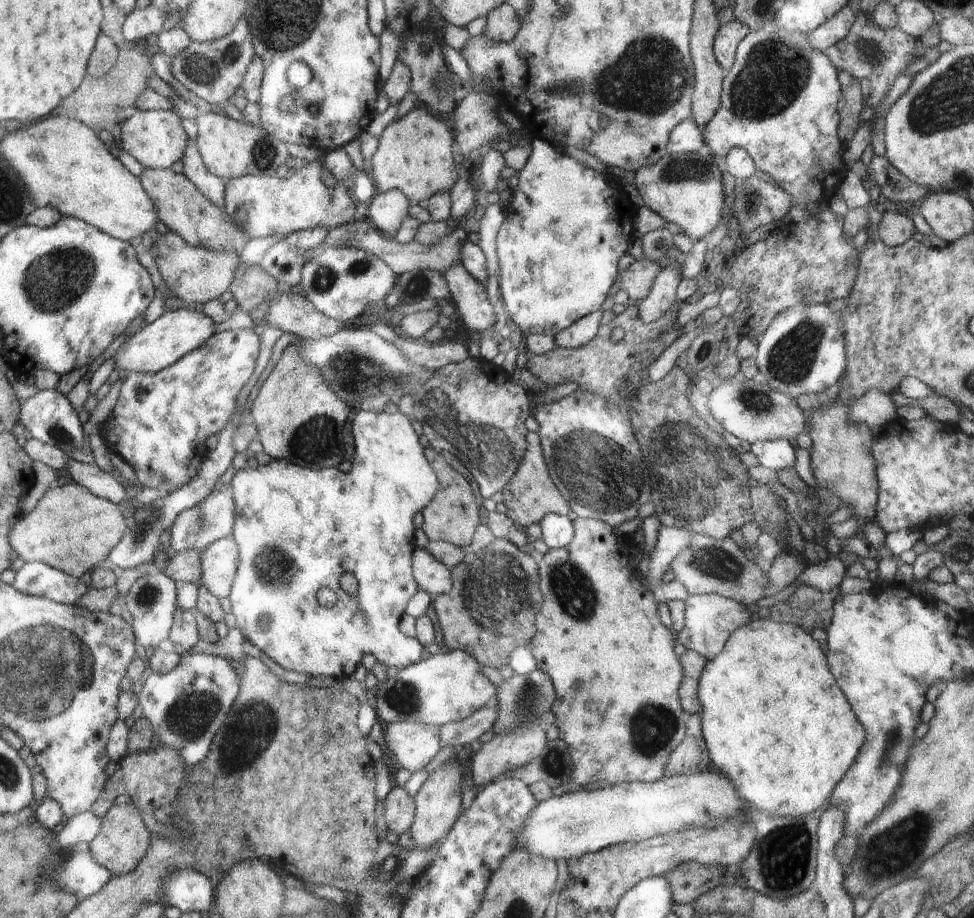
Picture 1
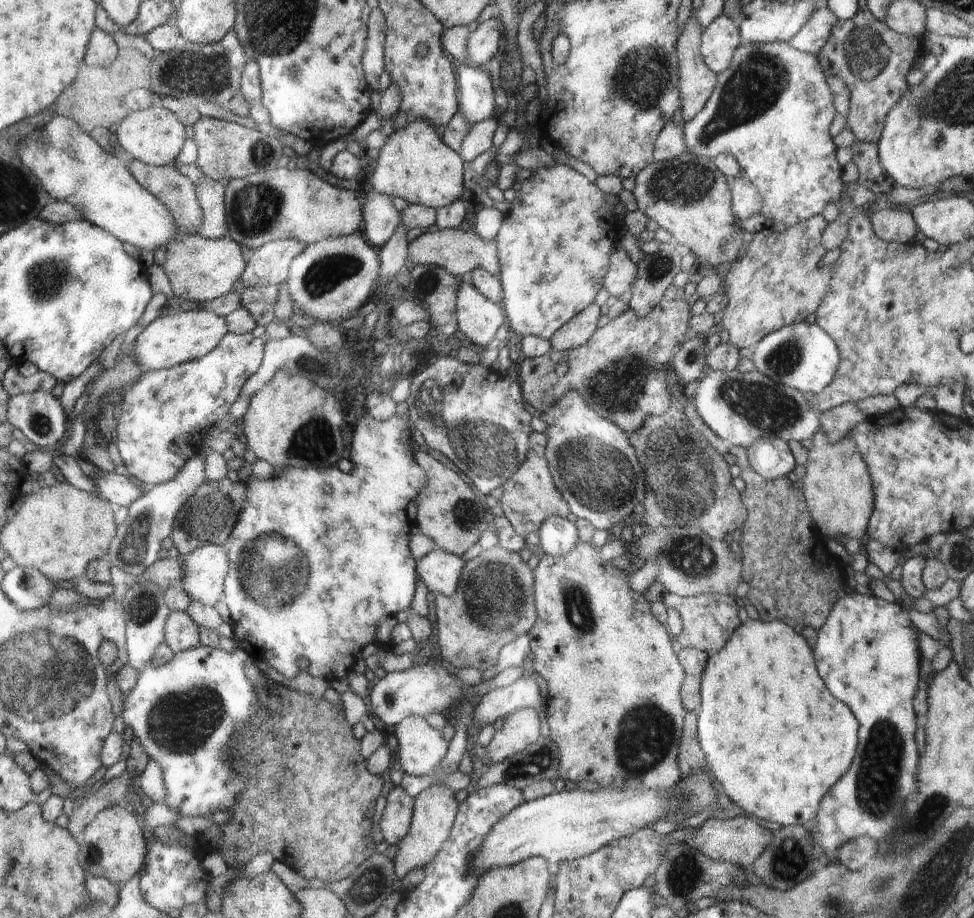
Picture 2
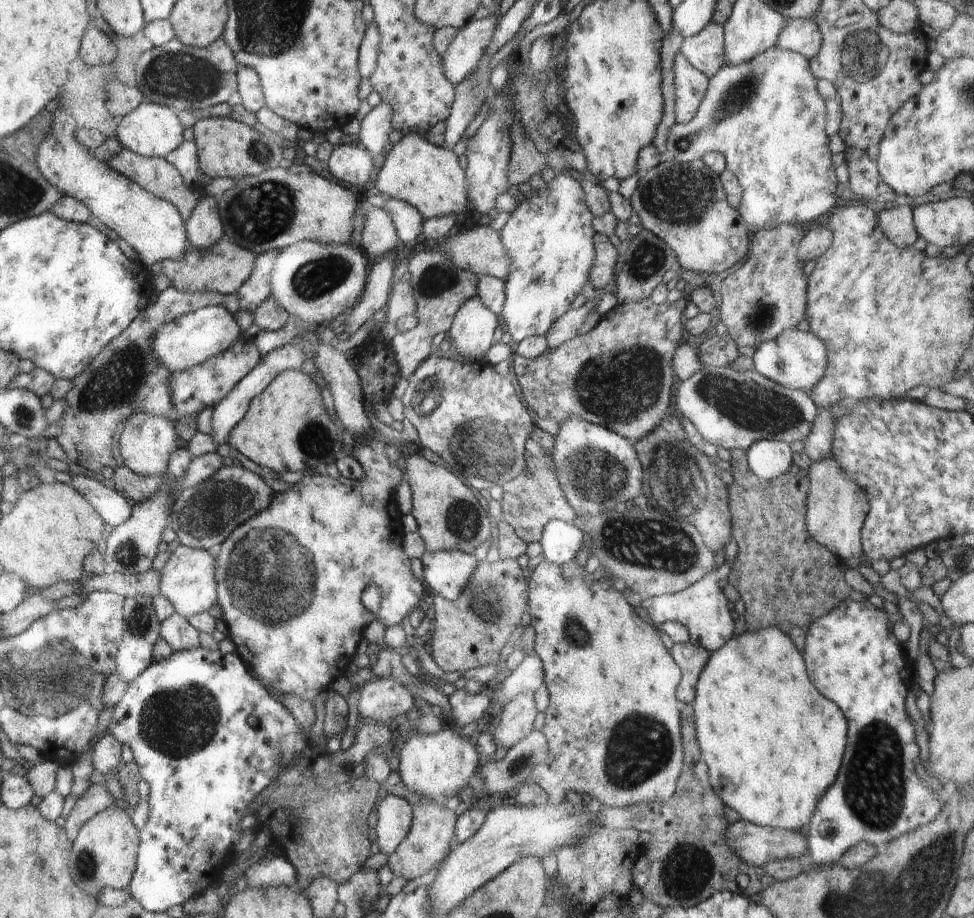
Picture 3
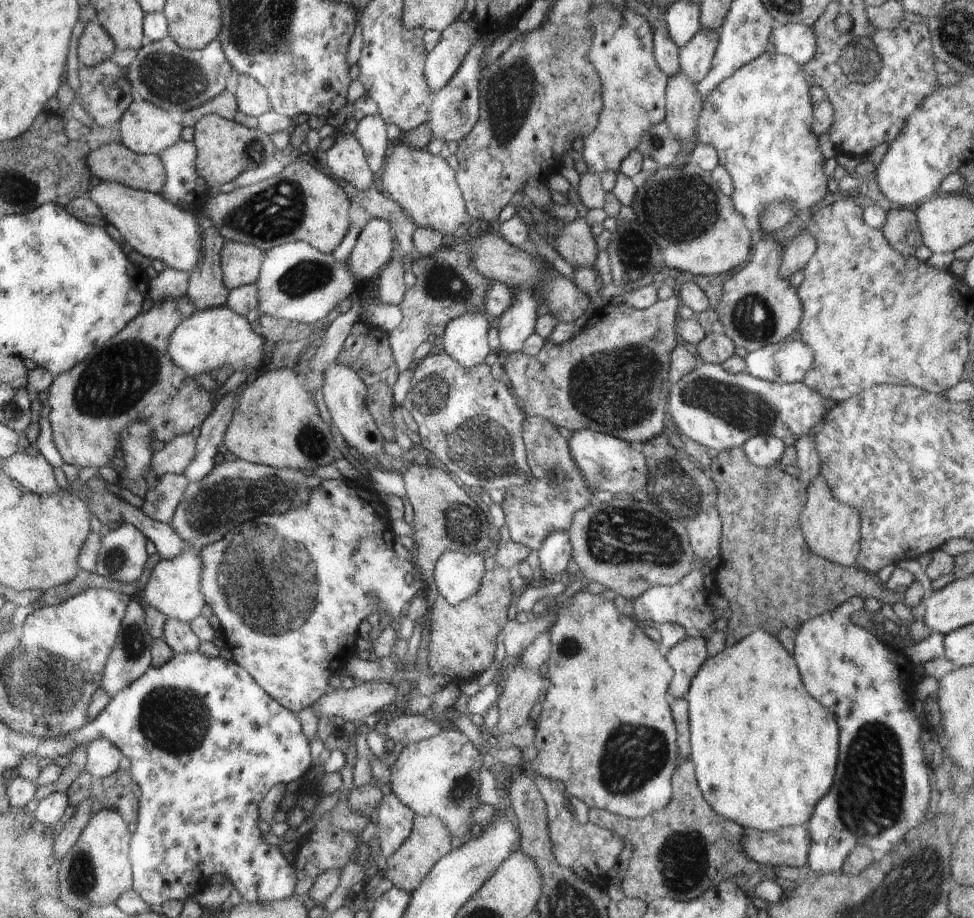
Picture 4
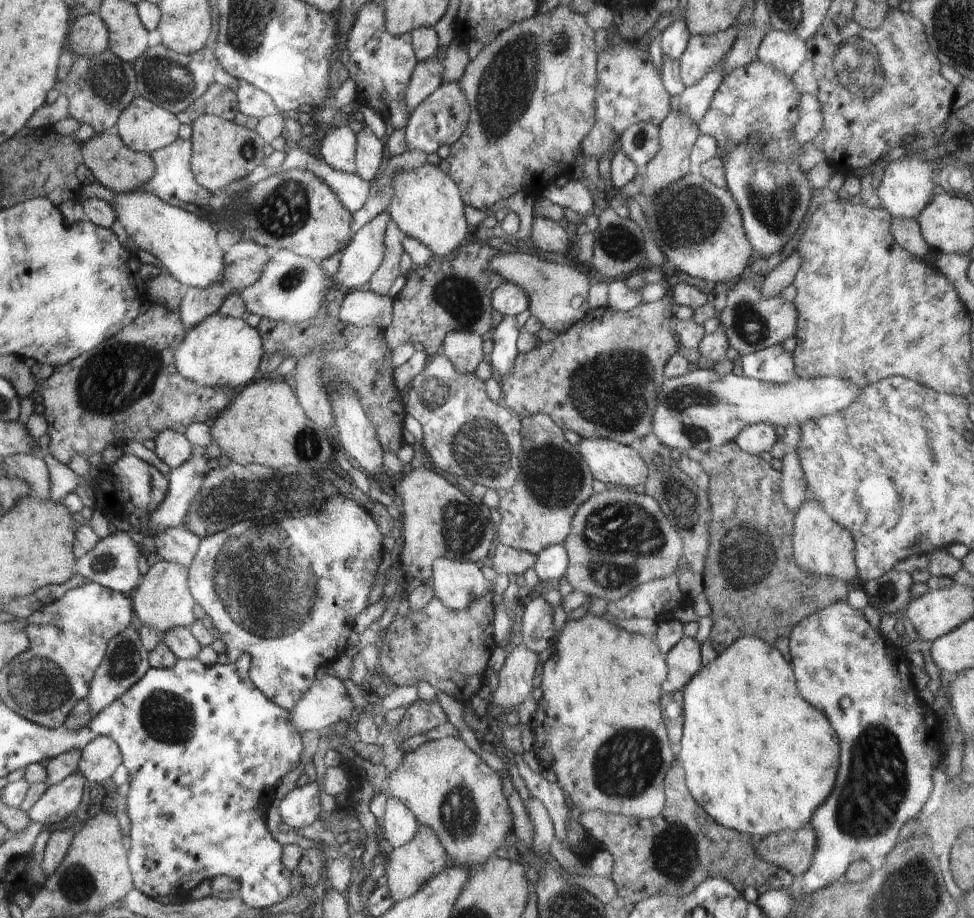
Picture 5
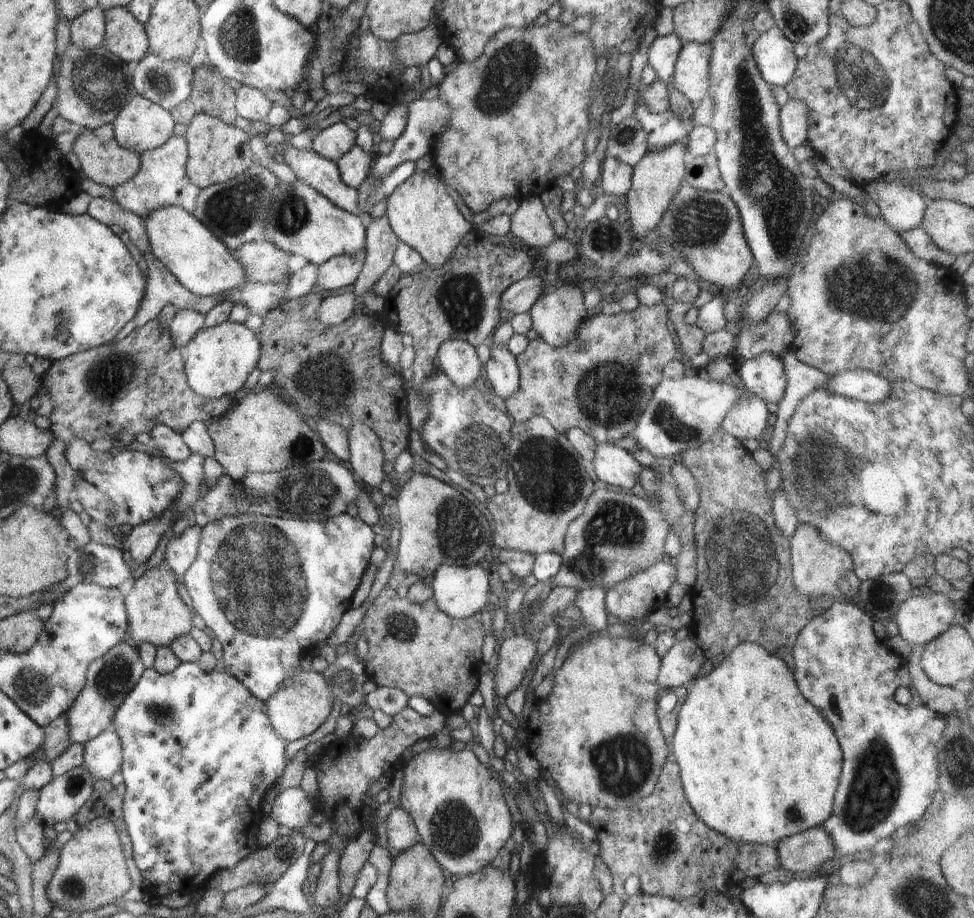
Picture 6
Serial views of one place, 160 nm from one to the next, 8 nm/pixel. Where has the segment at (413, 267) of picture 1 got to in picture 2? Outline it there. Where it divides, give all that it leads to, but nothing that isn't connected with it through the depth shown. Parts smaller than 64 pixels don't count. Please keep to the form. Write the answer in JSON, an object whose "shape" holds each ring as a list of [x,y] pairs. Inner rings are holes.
{"shape":[[[460,228],[423,230],[420,236],[409,242],[407,256],[414,266],[438,265],[462,279],[467,278],[468,274],[477,268],[483,268],[493,275],[499,271],[496,241],[485,241],[478,236],[476,231],[466,231]]]}

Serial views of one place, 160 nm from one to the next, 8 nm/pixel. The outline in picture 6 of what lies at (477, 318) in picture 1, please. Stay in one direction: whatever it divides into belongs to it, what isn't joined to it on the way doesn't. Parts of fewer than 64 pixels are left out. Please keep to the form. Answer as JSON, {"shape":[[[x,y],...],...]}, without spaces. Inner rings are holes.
{"shape":[[[460,339],[447,340],[439,346],[436,367],[444,371],[448,378],[460,388],[474,385],[477,378],[484,376],[484,365],[480,362],[477,349],[468,341]]]}

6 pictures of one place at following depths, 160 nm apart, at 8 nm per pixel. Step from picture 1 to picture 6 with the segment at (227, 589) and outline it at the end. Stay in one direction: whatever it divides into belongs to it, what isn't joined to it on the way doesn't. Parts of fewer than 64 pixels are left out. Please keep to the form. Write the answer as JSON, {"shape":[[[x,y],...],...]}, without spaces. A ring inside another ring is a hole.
{"shape":[[[165,564],[147,569],[134,581],[130,594],[125,598],[127,616],[130,620],[128,639],[136,646],[140,643],[152,643],[168,647],[179,636],[192,630],[193,610],[178,595],[178,578]]]}

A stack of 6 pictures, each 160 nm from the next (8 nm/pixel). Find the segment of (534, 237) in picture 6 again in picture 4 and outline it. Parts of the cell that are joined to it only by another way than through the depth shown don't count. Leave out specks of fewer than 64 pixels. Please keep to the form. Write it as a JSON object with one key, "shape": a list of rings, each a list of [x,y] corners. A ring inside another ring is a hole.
{"shape":[[[584,218],[564,224],[562,234],[556,237],[553,248],[574,269],[596,264],[598,246]]]}

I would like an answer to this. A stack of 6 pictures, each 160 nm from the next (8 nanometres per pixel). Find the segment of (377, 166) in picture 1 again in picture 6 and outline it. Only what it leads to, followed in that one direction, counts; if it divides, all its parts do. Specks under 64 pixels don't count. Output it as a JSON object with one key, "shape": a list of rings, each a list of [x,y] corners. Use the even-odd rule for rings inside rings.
{"shape":[[[416,172],[407,178],[387,200],[386,216],[400,241],[419,252],[432,268],[441,267],[453,255],[460,241],[475,224],[466,221],[438,175]]]}

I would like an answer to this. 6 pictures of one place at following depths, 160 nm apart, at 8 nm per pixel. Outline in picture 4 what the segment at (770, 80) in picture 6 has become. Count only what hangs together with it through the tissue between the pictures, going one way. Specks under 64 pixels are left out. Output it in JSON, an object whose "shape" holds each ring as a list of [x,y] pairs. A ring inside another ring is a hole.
{"shape":[[[802,23],[776,24],[767,46],[767,50],[772,54],[788,55],[800,66],[814,56],[816,49],[814,29]]]}

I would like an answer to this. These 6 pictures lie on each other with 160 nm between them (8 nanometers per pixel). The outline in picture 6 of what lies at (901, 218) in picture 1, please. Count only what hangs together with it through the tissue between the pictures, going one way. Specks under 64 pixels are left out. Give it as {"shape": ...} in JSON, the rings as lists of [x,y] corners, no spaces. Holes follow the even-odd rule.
{"shape":[[[922,226],[901,232],[899,235],[919,259],[943,267],[952,267],[954,264],[955,256],[941,251]]]}

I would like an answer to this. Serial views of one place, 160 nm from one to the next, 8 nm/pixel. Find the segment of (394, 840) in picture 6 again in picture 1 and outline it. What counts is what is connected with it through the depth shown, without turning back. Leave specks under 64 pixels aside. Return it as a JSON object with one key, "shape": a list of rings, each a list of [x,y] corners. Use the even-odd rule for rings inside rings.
{"shape":[[[394,786],[386,795],[384,818],[388,830],[398,835],[410,830],[415,815],[415,802],[404,787]]]}

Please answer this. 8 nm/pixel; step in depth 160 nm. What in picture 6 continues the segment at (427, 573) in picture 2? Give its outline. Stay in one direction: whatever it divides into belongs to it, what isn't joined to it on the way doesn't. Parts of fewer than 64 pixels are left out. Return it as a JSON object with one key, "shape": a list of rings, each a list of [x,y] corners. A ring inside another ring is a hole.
{"shape":[[[440,565],[430,579],[433,599],[448,616],[465,619],[488,605],[488,571],[481,565]]]}

